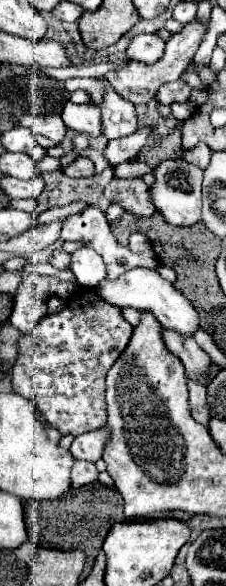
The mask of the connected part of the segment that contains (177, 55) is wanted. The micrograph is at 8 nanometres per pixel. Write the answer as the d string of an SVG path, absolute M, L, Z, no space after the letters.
M196 19L190 21L188 25L184 25L184 29L182 29L180 33L176 33L176 35L172 35L172 37L168 39L168 43L166 43L166 53L164 53L164 57L162 57L160 61L156 61L156 63L152 63L152 65L140 63L140 61L126 61L124 67L114 69L114 71L108 71L108 73L106 73L106 79L108 79L110 85L116 89L116 93L118 93L120 97L128 99L130 103L134 103L134 105L138 105L138 103L148 103L148 101L156 95L156 91L158 91L158 87L160 87L162 83L168 83L168 81L178 79L178 77L182 75L182 71L188 69L188 65L192 63L194 53L198 51L198 45L202 43L202 37L206 35L206 27L208 27L208 23L204 23L204 21L196 21Z

